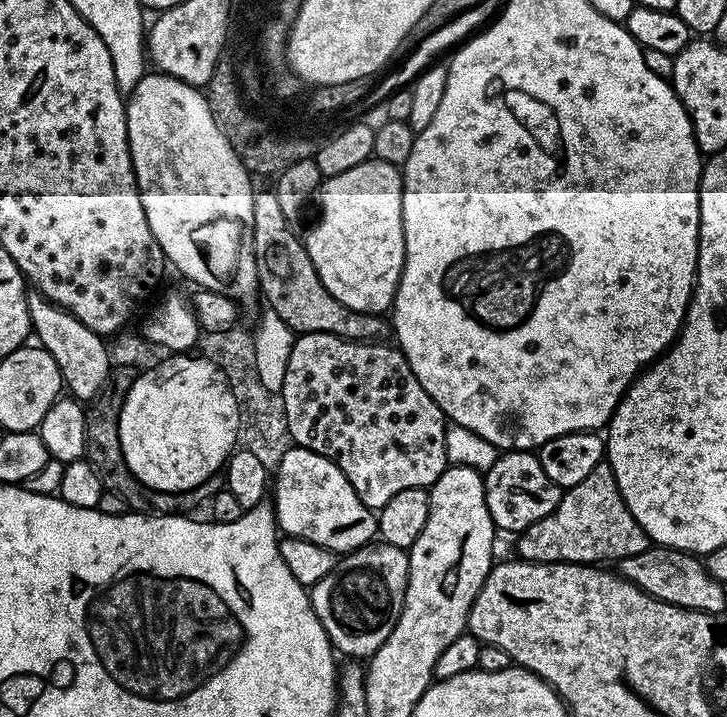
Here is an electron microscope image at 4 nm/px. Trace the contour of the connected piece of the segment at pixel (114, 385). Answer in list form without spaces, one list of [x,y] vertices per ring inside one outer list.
[[[121,364],[115,365],[109,371],[108,382],[95,398],[87,401],[84,417],[86,418],[86,446],[84,451],[90,466],[98,474],[105,492],[118,494],[122,502],[133,512],[139,512],[141,516],[174,516],[177,514],[192,514],[200,504],[200,488],[192,488],[189,492],[156,492],[150,486],[146,486],[126,466],[122,454],[122,442],[120,441],[120,411],[124,405],[124,399],[128,393],[130,383],[130,369]]]

